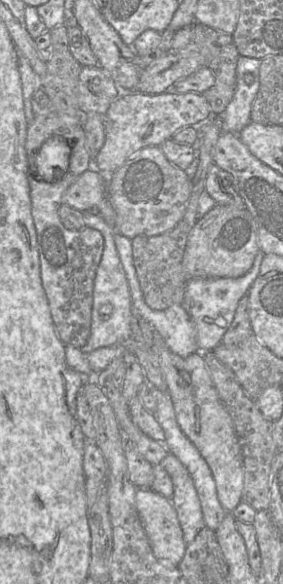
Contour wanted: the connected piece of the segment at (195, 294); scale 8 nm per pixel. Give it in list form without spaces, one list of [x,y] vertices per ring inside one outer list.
[[[259,251],[252,268],[244,276],[238,278],[192,278],[187,280],[182,306],[197,327],[197,345],[200,352],[213,351],[221,344],[224,334],[234,319],[240,300],[247,295],[258,276],[264,256],[266,255]]]

